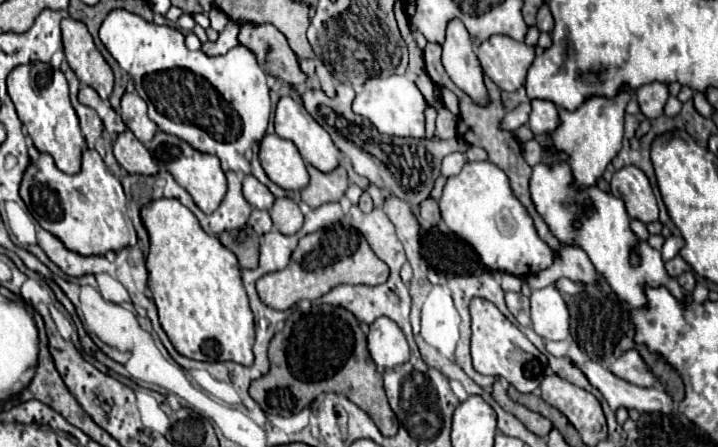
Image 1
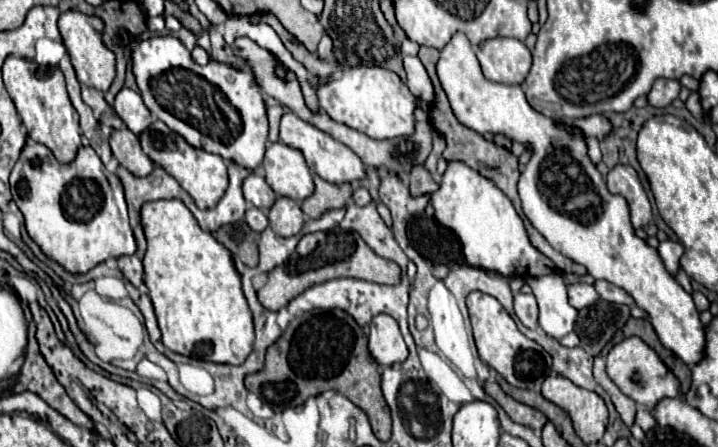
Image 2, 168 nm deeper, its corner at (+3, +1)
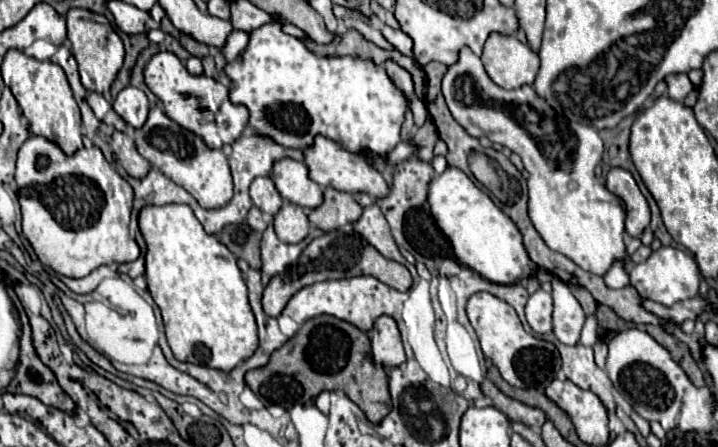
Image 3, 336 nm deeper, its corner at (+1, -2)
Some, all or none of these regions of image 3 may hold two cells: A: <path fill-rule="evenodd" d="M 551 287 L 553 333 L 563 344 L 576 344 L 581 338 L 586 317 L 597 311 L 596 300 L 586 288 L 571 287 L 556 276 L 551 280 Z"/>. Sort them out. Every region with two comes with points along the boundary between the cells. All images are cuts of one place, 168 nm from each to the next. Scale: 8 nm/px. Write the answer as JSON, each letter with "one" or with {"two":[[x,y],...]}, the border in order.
{"A":{"two":[[571,287],[571,293],[586,316]]}}

